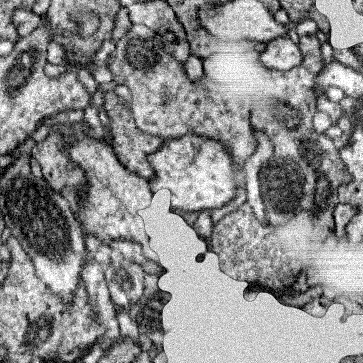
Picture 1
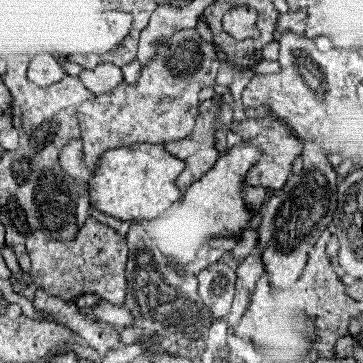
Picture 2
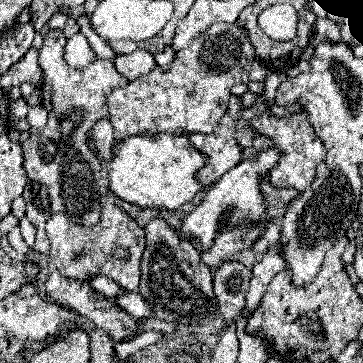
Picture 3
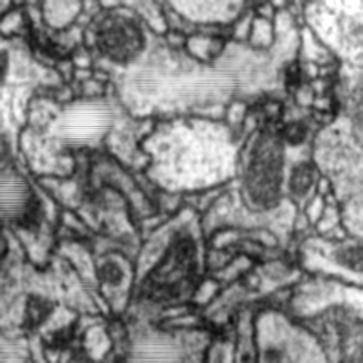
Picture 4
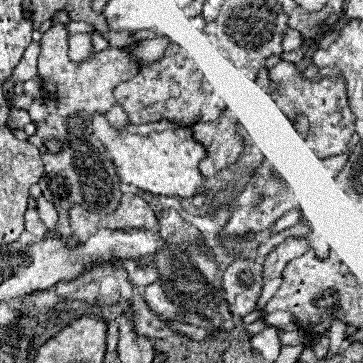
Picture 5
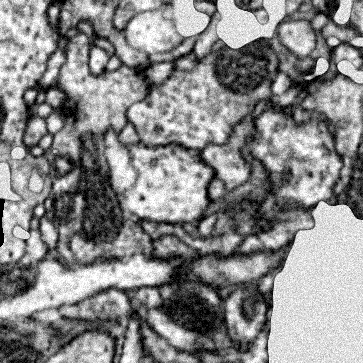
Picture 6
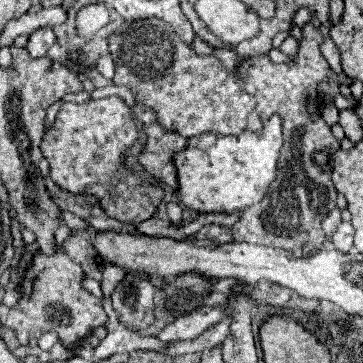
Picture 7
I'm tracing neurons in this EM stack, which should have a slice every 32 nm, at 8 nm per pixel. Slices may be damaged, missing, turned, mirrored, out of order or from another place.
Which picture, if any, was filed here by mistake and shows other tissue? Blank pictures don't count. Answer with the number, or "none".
none

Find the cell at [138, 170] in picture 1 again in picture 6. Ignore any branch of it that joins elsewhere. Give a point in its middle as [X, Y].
[232, 171]

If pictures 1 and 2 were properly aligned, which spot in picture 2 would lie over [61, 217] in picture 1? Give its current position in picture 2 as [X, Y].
[277, 216]

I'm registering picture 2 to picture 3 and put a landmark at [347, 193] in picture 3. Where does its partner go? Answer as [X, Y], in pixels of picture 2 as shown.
[323, 187]

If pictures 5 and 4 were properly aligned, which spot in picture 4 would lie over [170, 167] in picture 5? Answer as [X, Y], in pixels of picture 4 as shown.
[184, 162]

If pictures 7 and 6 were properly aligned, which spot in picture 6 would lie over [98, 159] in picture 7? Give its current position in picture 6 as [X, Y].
[284, 175]

